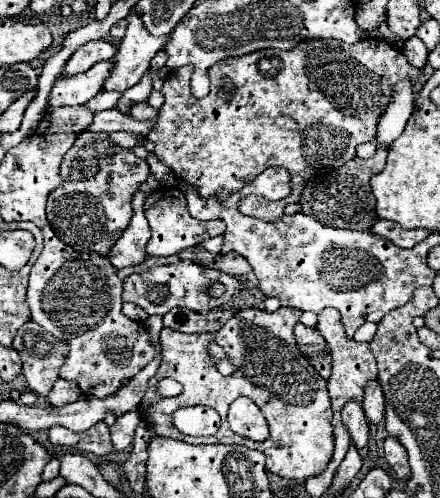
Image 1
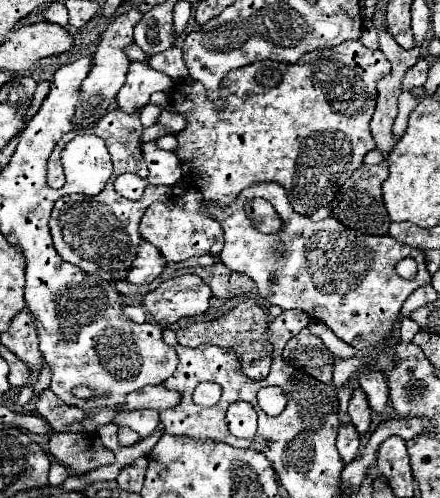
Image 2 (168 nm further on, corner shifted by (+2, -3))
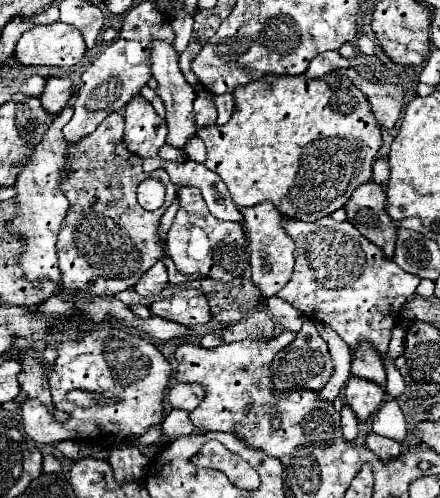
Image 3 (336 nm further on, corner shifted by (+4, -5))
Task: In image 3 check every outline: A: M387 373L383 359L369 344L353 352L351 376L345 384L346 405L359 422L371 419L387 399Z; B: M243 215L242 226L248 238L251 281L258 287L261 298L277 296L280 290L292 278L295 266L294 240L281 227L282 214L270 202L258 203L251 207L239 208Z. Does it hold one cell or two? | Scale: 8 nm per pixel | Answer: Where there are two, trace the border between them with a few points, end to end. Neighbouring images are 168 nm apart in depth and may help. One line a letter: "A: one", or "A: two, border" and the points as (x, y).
A: two, border (351, 376), (371, 380), (384, 390)
B: one

